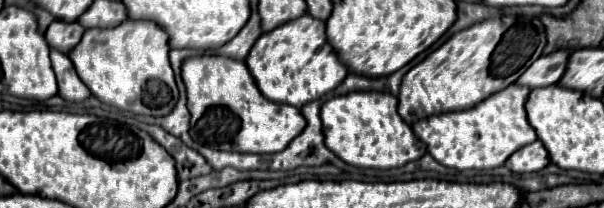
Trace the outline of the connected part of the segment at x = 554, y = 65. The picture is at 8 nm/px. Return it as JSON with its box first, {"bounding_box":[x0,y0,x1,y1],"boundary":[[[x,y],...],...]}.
{"bounding_box":[518,50,568,88],"boundary":[[[556,50],[552,54],[540,56],[536,62],[532,62],[532,66],[518,78],[520,86],[530,86],[530,88],[542,88],[542,86],[550,86],[556,84],[564,70],[566,70],[566,62],[568,62],[568,52],[566,50]]]}

